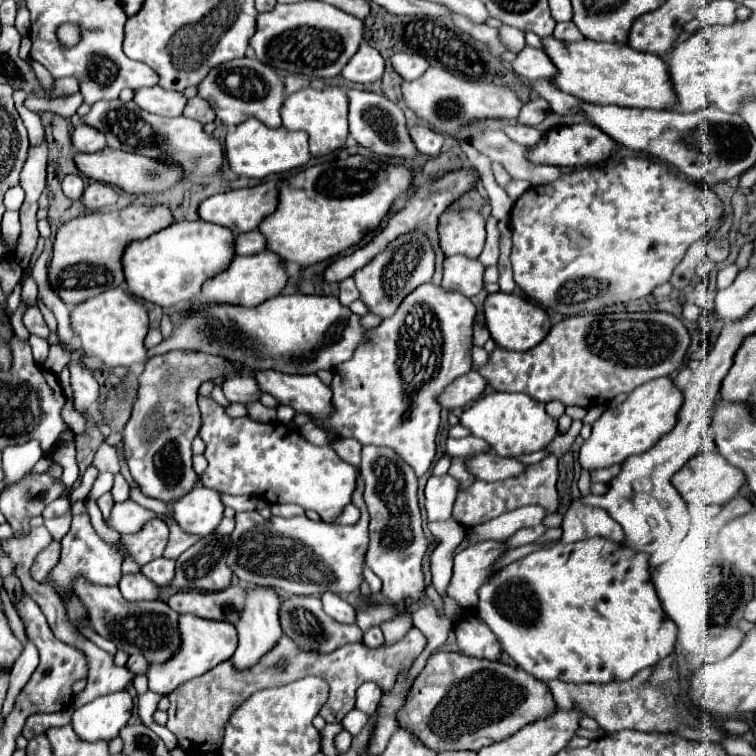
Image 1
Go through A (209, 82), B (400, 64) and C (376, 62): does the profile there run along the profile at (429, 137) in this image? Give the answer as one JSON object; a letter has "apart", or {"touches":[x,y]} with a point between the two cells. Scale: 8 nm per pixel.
{"A":"apart","B":"apart","C":"apart"}

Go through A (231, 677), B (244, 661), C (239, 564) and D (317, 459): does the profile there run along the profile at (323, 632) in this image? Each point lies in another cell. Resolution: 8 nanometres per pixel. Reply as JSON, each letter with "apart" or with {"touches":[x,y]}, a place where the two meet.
{"A":{"touches":[315,651]},"B":{"touches":[279,619]},"C":{"touches":[301,594]},"D":"apart"}

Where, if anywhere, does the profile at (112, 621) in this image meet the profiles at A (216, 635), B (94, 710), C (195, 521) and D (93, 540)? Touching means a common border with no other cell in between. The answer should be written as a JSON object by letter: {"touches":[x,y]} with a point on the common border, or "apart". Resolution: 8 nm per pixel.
{"A":{"touches":[176,650]},"B":"apart","C":"apart","D":{"touches":[91,582]}}

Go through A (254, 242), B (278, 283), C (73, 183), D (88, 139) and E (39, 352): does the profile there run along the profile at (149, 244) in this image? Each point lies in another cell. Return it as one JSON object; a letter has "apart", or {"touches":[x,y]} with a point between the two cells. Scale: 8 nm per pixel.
{"A":{"touches":[233,246]},"B":{"touches":[215,276]},"C":"apart","D":"apart","E":"apart"}

